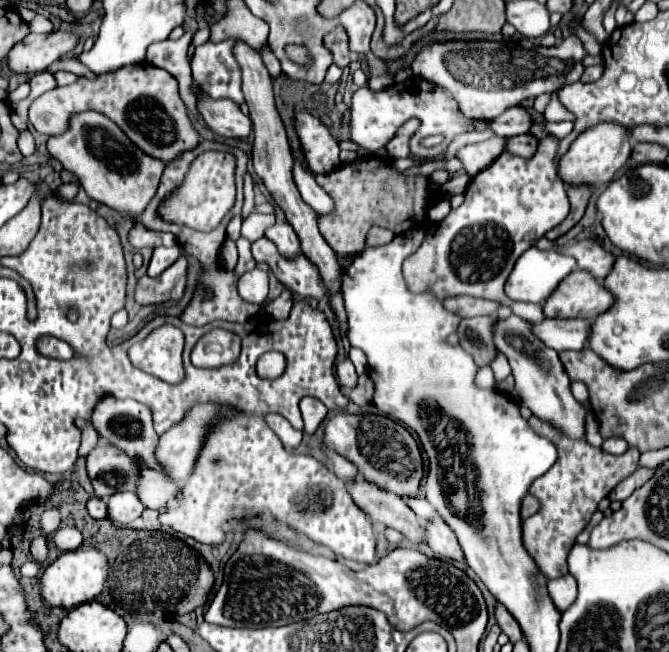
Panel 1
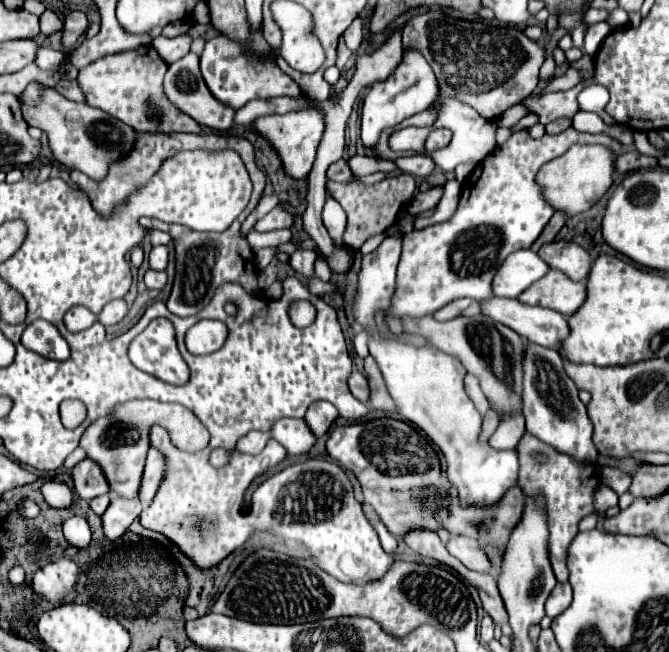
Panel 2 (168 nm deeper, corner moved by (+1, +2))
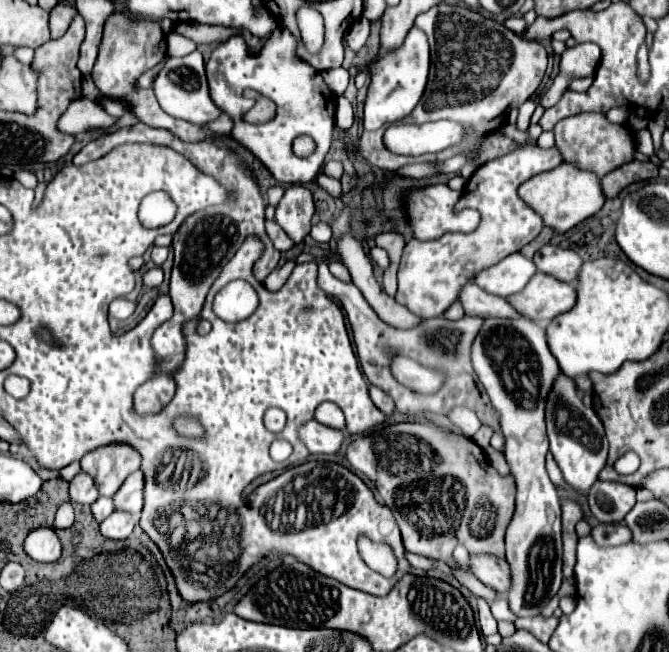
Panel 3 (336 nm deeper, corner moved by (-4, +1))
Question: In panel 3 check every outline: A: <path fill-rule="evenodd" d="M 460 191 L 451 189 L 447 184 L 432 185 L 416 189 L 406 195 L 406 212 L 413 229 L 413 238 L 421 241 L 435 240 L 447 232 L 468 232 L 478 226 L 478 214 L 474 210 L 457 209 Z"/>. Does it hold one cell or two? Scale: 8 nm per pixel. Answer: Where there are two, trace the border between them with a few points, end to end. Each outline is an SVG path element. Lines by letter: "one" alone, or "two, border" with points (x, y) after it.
A: one

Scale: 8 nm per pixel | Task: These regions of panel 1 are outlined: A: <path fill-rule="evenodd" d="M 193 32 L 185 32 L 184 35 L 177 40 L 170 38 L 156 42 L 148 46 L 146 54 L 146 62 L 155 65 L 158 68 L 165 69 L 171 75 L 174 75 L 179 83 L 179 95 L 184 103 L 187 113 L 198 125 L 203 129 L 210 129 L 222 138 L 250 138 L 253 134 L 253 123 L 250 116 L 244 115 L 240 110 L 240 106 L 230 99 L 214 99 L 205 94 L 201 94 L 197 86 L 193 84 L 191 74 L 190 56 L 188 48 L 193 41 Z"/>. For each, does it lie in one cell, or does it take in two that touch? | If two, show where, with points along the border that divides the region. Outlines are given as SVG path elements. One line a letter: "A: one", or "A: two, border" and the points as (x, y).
A: two, border (194, 85), (192, 92), (195, 96), (197, 110), (207, 127)

